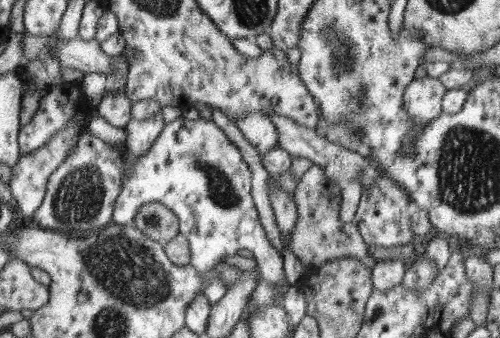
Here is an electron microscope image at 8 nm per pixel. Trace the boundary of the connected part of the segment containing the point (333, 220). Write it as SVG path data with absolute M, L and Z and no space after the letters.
M316 164L308 168L297 183L294 201L298 221L292 227L292 233L281 237L283 246L290 246L290 252L306 266L319 266L336 257L356 257L374 268L378 261L369 255L368 244L361 237L355 222L340 219L342 185Z

